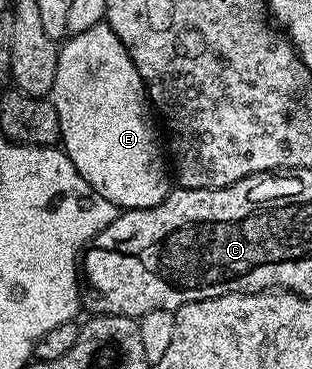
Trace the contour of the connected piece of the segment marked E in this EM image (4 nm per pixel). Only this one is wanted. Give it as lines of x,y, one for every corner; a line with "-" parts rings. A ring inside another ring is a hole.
106,22
92,25
79,35
70,35
59,46
56,81
52,81
48,98
60,117
61,150
66,152
72,165
76,165
80,177
84,177
84,181
88,181
88,185
92,185
100,197
108,197
108,201
112,201
119,209
144,209
160,205
160,201
170,194
172,175
168,170
163,140
162,143
158,140
160,127
146,87
128,49
124,49
120,37
116,37

